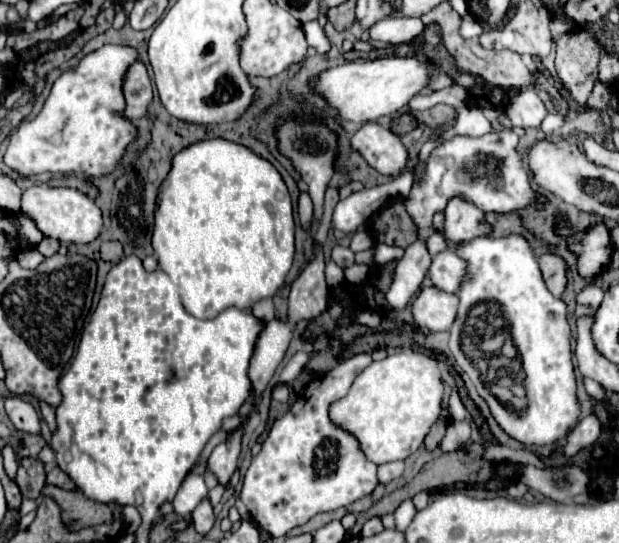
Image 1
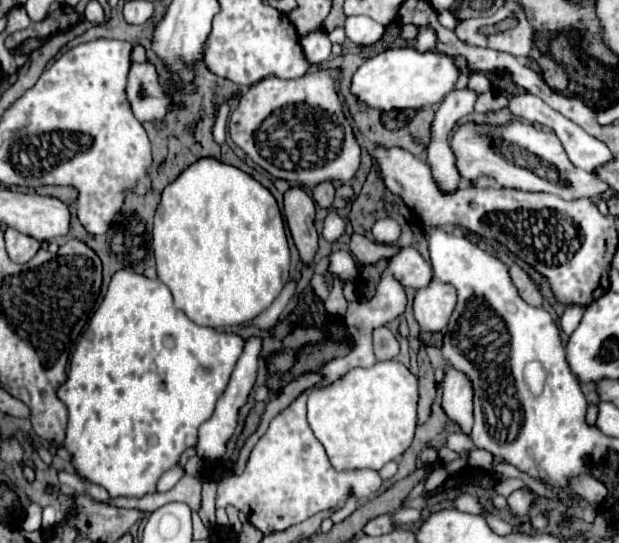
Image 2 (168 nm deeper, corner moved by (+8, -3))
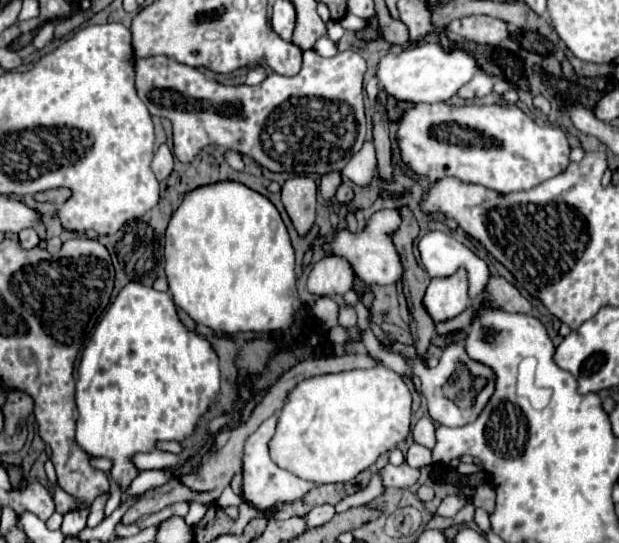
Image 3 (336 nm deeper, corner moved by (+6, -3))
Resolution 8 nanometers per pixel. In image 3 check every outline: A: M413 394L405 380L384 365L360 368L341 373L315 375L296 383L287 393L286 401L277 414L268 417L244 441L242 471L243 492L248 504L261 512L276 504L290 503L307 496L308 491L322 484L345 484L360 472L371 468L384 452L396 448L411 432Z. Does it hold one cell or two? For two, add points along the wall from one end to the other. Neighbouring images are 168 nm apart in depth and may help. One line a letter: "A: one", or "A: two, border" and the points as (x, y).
A: two, border (277, 414), (274, 432), (267, 443), (269, 456), (281, 468), (310, 480), (315, 486)

